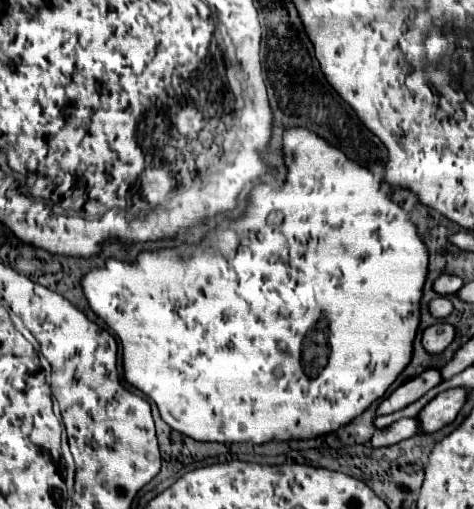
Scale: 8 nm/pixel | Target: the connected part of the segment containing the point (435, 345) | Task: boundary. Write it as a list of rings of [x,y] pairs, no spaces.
[[[437,322],[423,330],[421,344],[427,350],[427,354],[441,354],[451,344],[453,338],[455,338],[455,328],[447,322]]]

